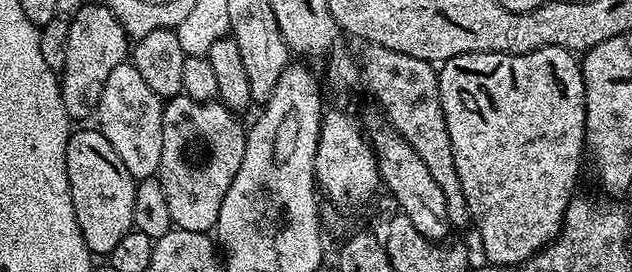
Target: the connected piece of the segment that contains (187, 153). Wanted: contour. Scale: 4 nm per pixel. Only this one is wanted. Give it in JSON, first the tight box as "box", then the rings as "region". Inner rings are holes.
{"box":[158,94,246,233],"region":[[[183,94],[173,96],[164,104],[162,114],[162,162],[158,179],[166,194],[166,203],[170,206],[170,218],[173,225],[191,232],[211,233],[218,222],[218,210],[222,210],[222,198],[226,198],[226,190],[230,190],[230,182],[238,174],[238,166],[242,166],[242,158],[246,154],[245,125],[240,125],[241,117],[228,109],[221,102],[191,100]]]}

